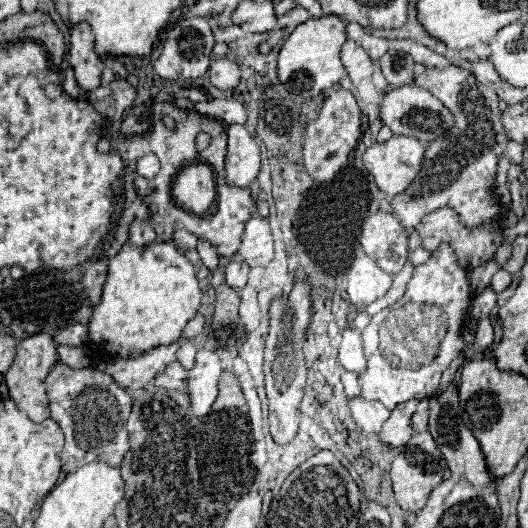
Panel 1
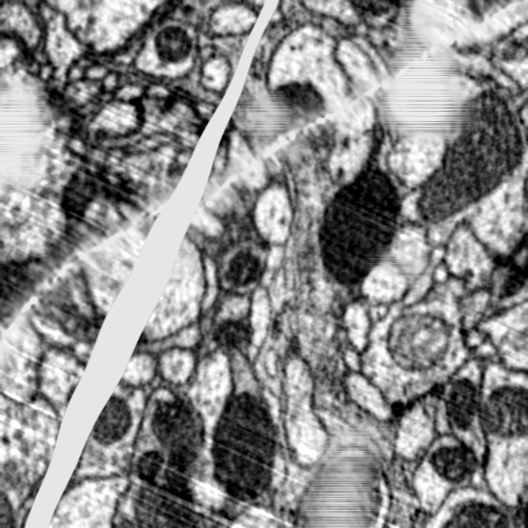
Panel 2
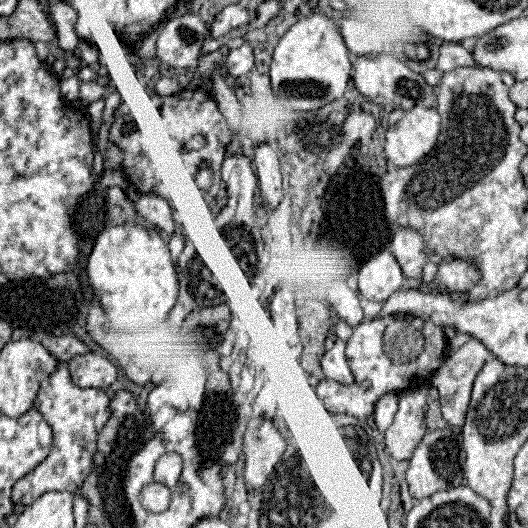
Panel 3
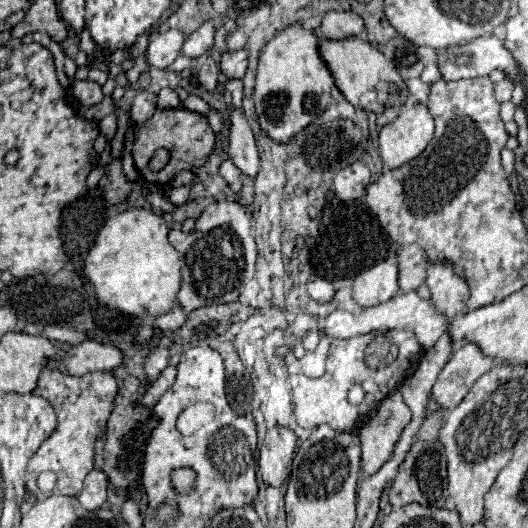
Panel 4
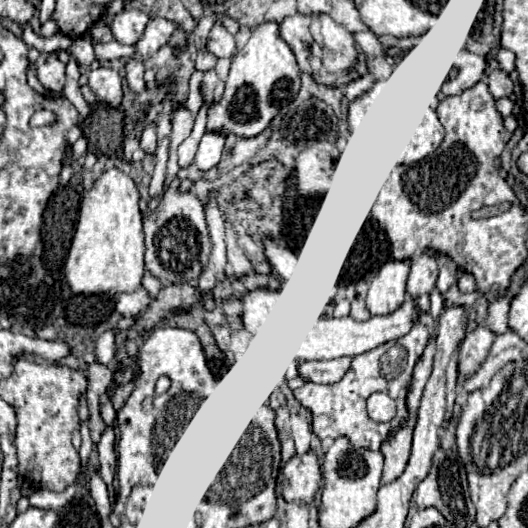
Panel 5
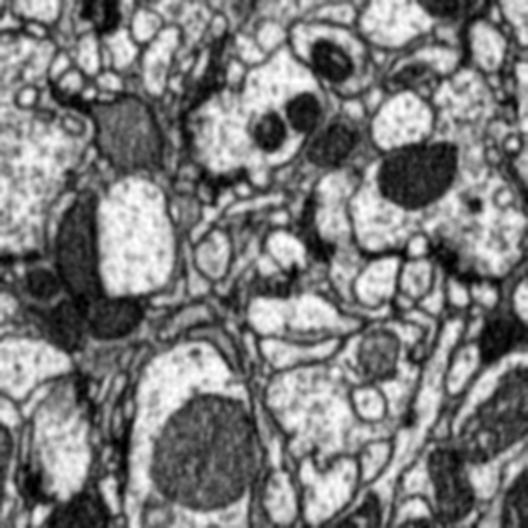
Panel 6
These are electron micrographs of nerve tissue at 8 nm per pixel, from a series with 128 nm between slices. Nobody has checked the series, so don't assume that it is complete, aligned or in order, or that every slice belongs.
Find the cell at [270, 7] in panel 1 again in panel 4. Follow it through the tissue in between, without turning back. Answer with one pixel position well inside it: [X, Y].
[199, 43]

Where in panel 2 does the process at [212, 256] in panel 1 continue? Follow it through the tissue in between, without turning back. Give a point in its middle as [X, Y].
[210, 225]

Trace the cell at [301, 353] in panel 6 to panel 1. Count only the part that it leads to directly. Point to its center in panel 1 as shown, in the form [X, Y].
[370, 415]

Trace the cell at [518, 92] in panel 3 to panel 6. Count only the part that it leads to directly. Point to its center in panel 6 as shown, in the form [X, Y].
[486, 47]

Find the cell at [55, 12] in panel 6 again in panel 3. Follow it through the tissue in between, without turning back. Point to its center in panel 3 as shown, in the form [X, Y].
[28, 20]

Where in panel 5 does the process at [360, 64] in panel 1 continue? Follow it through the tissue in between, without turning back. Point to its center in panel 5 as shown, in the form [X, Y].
[312, 1]

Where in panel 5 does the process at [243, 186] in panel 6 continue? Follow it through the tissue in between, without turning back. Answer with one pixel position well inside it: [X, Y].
[211, 146]

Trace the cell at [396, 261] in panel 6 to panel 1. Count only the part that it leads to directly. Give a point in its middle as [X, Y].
[368, 282]

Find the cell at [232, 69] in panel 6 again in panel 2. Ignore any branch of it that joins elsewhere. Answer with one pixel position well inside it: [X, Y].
[272, 217]

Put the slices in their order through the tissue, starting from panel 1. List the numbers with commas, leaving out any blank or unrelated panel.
1, 2, 3, 4, 5, 6

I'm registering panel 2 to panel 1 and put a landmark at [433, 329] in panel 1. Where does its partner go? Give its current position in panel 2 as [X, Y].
[449, 329]

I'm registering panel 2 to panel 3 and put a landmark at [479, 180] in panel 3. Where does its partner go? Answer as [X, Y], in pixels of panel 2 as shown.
[487, 195]

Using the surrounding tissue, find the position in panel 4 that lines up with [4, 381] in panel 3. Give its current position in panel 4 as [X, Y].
[13, 371]

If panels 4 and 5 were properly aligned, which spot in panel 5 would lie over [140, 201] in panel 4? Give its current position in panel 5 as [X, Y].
[117, 185]

